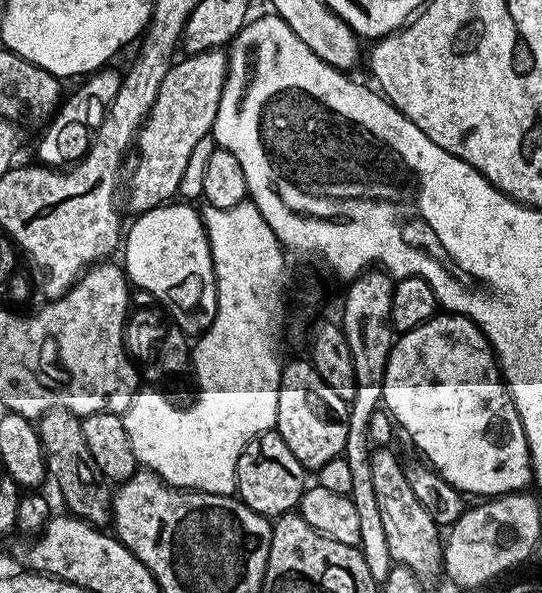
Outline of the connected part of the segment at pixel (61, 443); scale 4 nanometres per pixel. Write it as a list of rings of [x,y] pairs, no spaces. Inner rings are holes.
[[[52,408],[36,421],[37,433],[45,455],[45,471],[57,483],[61,500],[68,511],[81,520],[88,521],[97,529],[104,529],[113,518],[113,492],[110,481],[95,466],[91,450],[83,439],[82,417],[62,408]]]

